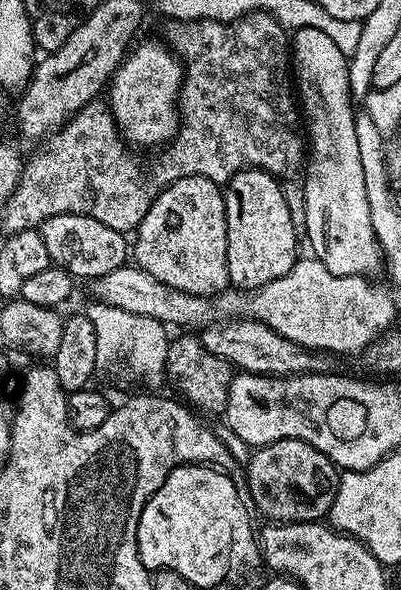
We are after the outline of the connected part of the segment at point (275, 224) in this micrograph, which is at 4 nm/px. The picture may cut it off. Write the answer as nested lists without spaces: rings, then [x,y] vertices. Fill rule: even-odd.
[[[240,170],[223,187],[226,208],[226,256],[228,257],[228,280],[235,289],[251,292],[270,284],[290,272],[298,260],[296,254],[296,230],[298,224],[292,218],[292,206],[279,186],[277,179],[264,170]]]

